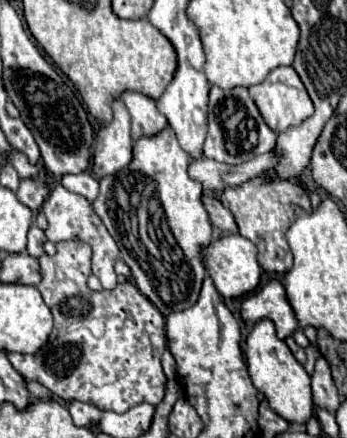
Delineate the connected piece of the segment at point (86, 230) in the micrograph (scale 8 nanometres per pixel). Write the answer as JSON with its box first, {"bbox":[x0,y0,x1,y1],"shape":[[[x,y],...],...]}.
{"bbox":[42,183,120,289],"shape":[[[56,183],[56,187],[52,189],[50,197],[46,199],[46,203],[42,205],[42,211],[48,219],[48,227],[46,227],[46,237],[52,241],[52,243],[58,243],[58,241],[66,241],[66,239],[82,239],[86,243],[90,243],[92,247],[92,273],[100,279],[102,287],[104,289],[114,289],[118,285],[116,281],[116,271],[114,271],[114,263],[120,259],[120,249],[116,245],[116,241],[112,239],[112,235],[108,233],[108,229],[104,227],[102,219],[94,213],[92,209],[92,203],[78,195],[78,193],[70,193],[68,189],[64,189],[60,183]]]}

